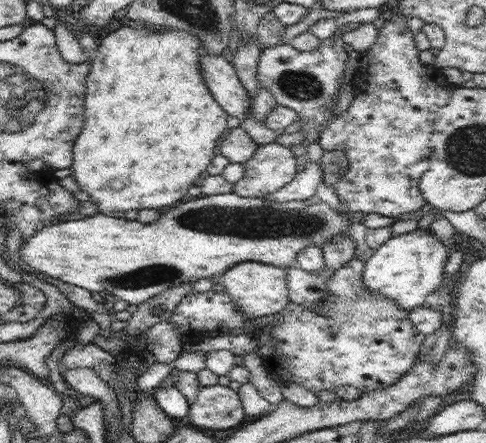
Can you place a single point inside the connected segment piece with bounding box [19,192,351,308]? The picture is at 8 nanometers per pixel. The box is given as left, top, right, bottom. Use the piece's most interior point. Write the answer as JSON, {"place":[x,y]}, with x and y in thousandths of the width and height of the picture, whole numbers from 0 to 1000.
{"place":[416,537]}

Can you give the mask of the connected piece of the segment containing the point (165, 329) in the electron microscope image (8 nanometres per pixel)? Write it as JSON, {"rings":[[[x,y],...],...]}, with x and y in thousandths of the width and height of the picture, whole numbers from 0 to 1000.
{"rings":[[[333,725],[305,743],[300,761],[300,790],[313,795],[325,817],[350,819],[366,808],[377,790],[372,754],[360,731]]]}

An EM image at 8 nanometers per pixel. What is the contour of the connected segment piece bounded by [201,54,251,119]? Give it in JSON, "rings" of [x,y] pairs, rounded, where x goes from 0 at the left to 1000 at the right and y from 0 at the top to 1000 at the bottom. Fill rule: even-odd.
{"rings":[[[416,122],[414,160],[424,194],[449,235],[473,262],[504,266],[516,244],[516,226],[490,176],[484,149],[457,124]]]}

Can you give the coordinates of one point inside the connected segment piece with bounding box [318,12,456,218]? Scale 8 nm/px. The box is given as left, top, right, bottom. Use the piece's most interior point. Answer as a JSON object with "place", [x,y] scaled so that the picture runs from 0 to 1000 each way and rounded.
{"place":[794,298]}

